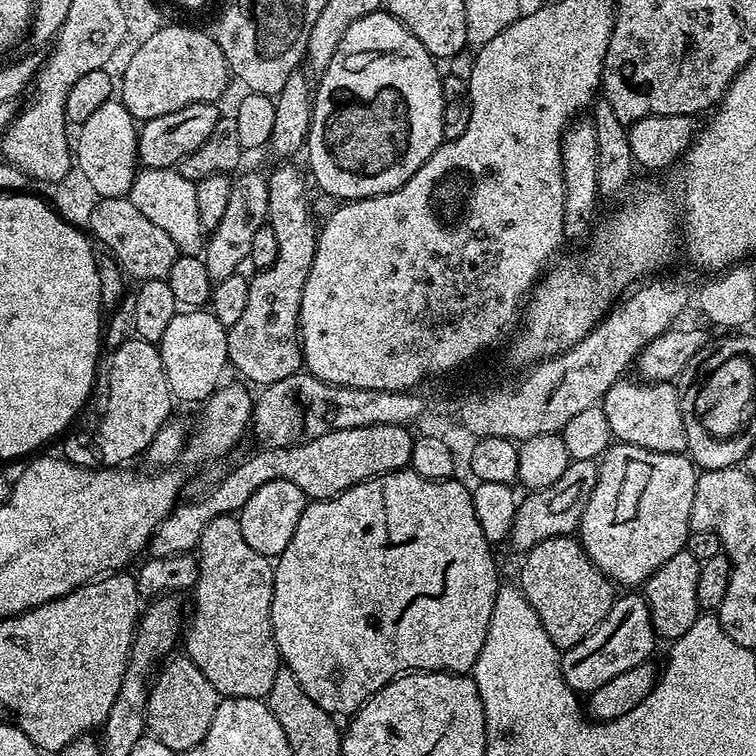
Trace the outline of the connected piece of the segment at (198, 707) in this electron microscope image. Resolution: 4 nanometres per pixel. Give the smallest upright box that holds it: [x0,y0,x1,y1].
[146,654,222,754]

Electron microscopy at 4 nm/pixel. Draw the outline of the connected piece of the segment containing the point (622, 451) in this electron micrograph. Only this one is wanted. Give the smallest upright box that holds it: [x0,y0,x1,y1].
[578,442,697,586]

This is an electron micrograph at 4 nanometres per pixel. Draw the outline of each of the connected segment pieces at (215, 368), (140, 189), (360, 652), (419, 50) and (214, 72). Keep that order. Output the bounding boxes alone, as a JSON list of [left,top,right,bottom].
[[158,310,228,405],[127,167,206,256],[272,470,502,718],[306,10,445,202],[118,23,230,122]]

